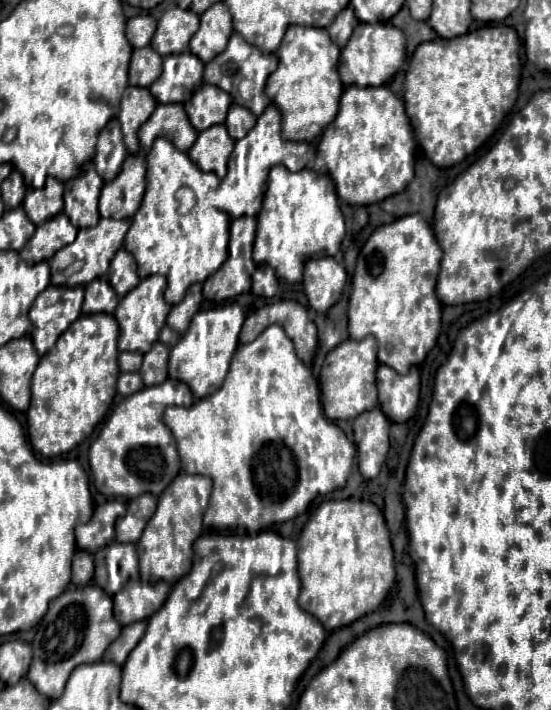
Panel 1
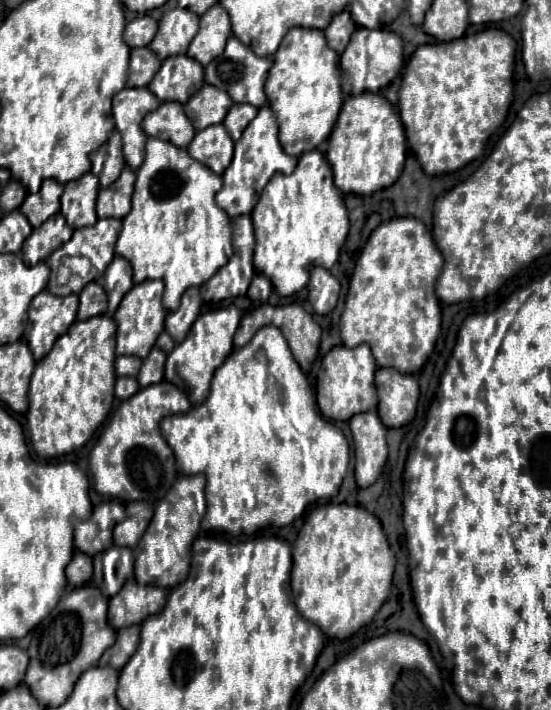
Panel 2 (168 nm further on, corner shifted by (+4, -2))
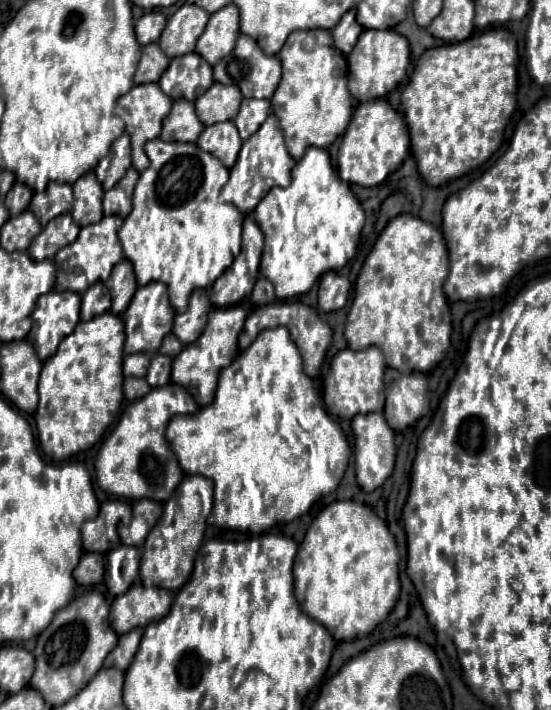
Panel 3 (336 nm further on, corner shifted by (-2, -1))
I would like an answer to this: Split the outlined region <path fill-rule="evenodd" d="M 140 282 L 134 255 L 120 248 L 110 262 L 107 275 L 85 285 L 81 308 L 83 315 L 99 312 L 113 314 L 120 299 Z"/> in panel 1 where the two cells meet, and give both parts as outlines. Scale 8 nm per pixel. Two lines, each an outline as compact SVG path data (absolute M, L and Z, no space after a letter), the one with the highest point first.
M120 248L110 262L106 279L121 299L127 292L130 292L130 289L135 288L141 282L141 278L138 277L134 255L125 248Z
M106 276L99 277L85 285L81 311L83 315L99 312L113 314L120 299Z

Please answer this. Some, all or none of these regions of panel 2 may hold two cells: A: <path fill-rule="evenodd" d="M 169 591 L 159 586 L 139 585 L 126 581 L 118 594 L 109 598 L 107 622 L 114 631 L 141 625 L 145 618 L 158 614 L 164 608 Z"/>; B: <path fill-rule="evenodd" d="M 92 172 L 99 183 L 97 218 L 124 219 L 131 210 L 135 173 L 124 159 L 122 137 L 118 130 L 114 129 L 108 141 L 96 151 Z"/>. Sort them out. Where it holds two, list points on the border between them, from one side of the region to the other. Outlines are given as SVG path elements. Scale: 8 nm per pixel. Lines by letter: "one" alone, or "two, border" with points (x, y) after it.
A: one
B: two, border (126, 164), (112, 183), (99, 189)

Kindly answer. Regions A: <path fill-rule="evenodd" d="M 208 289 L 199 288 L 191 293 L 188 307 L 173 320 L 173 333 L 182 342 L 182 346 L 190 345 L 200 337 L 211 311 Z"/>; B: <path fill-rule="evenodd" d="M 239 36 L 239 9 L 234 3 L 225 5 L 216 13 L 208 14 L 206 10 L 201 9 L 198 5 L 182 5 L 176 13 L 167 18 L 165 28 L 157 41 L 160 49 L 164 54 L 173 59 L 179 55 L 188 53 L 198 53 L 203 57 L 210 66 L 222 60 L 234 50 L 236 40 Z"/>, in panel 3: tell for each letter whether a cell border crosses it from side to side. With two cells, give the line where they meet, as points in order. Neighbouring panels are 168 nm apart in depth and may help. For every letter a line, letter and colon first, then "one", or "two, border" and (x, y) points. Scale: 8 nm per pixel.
A: one
B: two, border (209, 14), (203, 31), (196, 39), (195, 51)

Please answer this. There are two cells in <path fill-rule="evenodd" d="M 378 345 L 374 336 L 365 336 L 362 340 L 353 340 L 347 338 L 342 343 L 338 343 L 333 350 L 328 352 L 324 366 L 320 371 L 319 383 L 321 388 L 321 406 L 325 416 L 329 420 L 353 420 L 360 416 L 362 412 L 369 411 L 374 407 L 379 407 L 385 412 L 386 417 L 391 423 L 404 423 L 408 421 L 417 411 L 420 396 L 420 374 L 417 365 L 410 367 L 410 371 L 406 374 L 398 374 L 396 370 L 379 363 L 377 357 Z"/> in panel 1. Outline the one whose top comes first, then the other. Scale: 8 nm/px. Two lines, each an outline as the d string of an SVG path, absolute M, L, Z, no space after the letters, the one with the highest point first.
M374 336L362 340L347 338L328 352L320 371L321 406L329 420L353 420L362 412L378 406L377 381L375 372L379 366L378 345Z
M379 363L377 372L375 372L377 381L377 399L378 407L385 412L386 417L391 423L404 423L408 421L417 411L420 396L420 374L417 365L410 367L406 374L398 374L396 370Z

